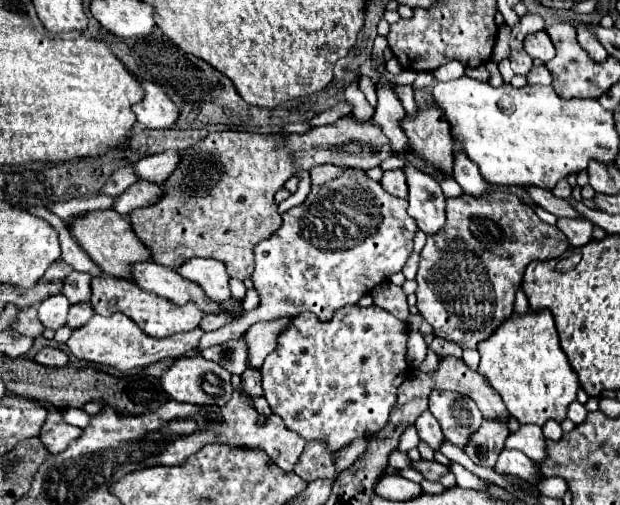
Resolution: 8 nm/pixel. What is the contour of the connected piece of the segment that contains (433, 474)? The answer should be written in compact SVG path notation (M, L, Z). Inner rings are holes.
M427 460L411 462L411 468L415 468L425 480L431 480L431 482L437 482L441 474L449 472L447 466L443 466L443 464L439 464L439 462L427 462Z

